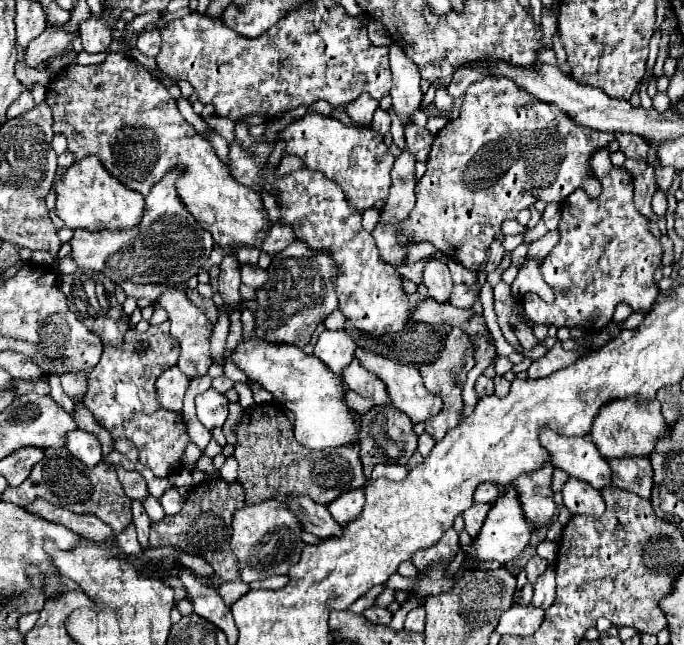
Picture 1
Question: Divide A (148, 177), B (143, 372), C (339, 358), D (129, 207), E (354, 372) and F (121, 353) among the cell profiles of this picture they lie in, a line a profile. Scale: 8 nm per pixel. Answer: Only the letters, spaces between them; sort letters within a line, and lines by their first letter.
A
B F
C
D
E

